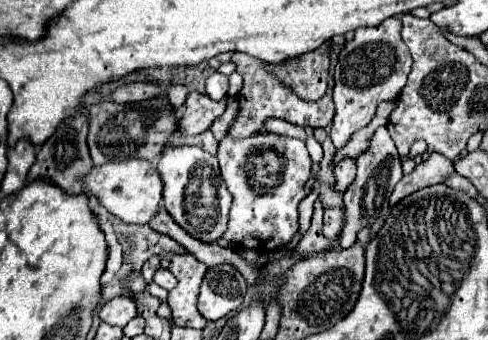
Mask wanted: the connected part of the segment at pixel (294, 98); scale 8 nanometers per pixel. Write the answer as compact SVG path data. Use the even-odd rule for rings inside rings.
M331 42L331 65L329 68L328 87L326 94L316 100L316 102L304 102L298 94L294 94L290 90L290 86L286 86L283 83L278 82L278 78L268 72L264 68L264 62L258 60L258 58L250 58L248 54L242 54L242 52L232 52L230 60L236 64L236 72L242 74L244 78L244 86L238 94L238 102L240 102L240 112L238 112L238 118L234 120L232 128L230 128L230 136L234 138L246 138L246 136L252 136L254 132L260 132L262 130L262 122L266 118L282 118L286 122L292 122L296 126L314 126L314 128L324 128L332 116L334 116L334 104L332 104L332 92L334 87L334 67L338 62L338 54L342 50L343 45L336 45ZM332 82L332 84L330 84ZM238 134L238 136L236 136Z

